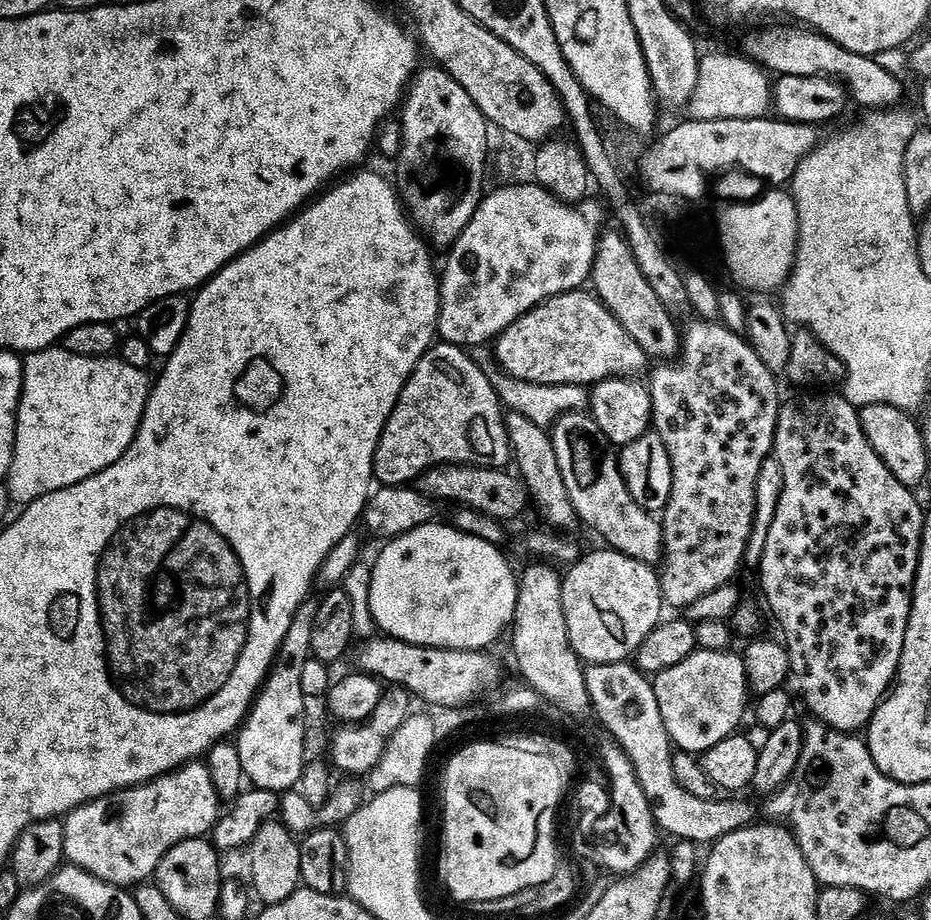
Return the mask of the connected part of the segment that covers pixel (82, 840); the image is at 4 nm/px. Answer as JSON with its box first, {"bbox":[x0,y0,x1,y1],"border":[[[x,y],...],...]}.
{"bbox":[63,763,222,889],"border":[[[207,763],[181,764],[157,780],[111,792],[69,812],[63,817],[64,859],[102,882],[131,889],[155,877],[162,858],[175,844],[207,837],[222,815],[220,804]]]}

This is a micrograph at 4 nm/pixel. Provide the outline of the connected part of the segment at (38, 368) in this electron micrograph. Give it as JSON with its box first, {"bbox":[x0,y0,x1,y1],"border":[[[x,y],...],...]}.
{"bbox":[8,346,153,506],"border":[[[62,346],[41,352],[29,352],[23,357],[24,385],[20,395],[20,409],[16,412],[16,441],[8,471],[8,493],[13,505],[27,506],[46,494],[78,486],[86,478],[94,478],[106,466],[114,466],[130,450],[140,429],[142,414],[152,393],[153,377],[145,369],[130,366],[115,355],[86,358],[70,354]]]}

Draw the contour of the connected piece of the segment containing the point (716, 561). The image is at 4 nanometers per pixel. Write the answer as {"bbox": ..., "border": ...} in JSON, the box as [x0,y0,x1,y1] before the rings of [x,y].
{"bbox":[650,319,782,610],"border":[[[693,319],[693,324],[682,332],[682,347],[678,362],[664,362],[653,367],[652,380],[650,379],[650,391],[652,394],[652,423],[654,430],[666,442],[666,450],[670,454],[672,463],[672,479],[674,487],[670,490],[670,502],[662,513],[664,526],[664,551],[662,553],[662,567],[659,569],[660,591],[664,594],[665,605],[672,604],[677,610],[683,610],[690,606],[690,602],[698,602],[702,594],[710,594],[722,586],[733,583],[740,572],[740,563],[744,560],[744,551],[748,548],[748,539],[752,536],[752,523],[756,520],[756,487],[760,484],[760,471],[764,463],[770,460],[776,446],[776,427],[782,407],[780,400],[780,388],[776,385],[777,377],[762,364],[749,341],[739,332],[731,332],[723,323]]]}

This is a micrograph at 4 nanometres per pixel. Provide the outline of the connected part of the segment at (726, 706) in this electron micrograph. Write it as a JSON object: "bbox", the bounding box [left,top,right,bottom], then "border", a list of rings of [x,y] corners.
{"bbox":[654,650,750,754],"border":[[[698,650],[686,662],[670,666],[654,678],[658,710],[662,710],[662,722],[670,734],[673,745],[679,751],[703,754],[718,742],[733,735],[744,720],[744,711],[749,711],[750,689],[743,655],[735,651],[705,652]]]}

